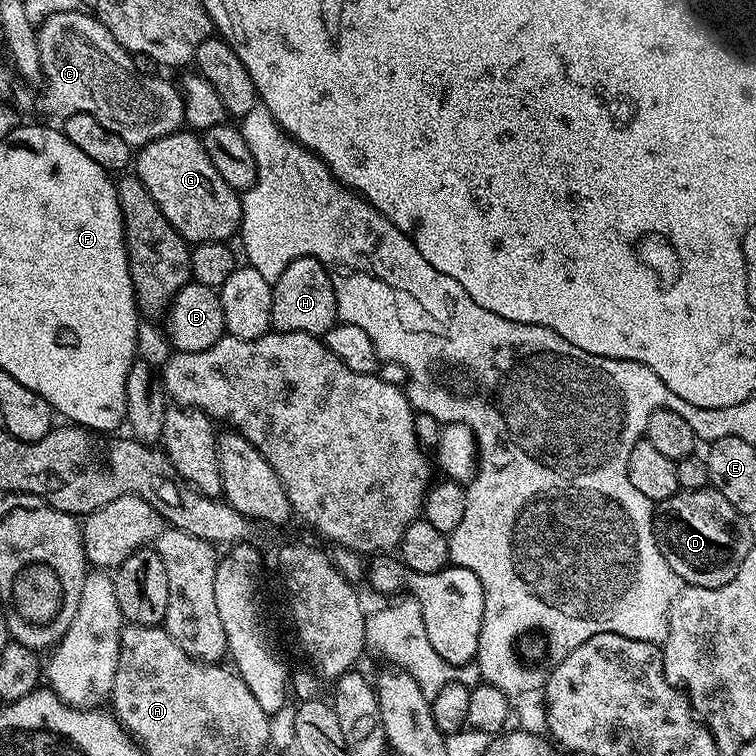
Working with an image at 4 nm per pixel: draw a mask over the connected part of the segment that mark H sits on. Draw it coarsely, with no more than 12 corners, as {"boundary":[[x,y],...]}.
{"boundary":[[291,260],[272,284],[272,328],[323,337],[336,323],[327,270]]}

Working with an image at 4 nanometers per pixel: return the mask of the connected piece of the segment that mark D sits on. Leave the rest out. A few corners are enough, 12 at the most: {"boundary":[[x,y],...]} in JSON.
{"boundary":[[717,488],[655,505],[652,528],[685,585],[717,588],[754,547]]}

